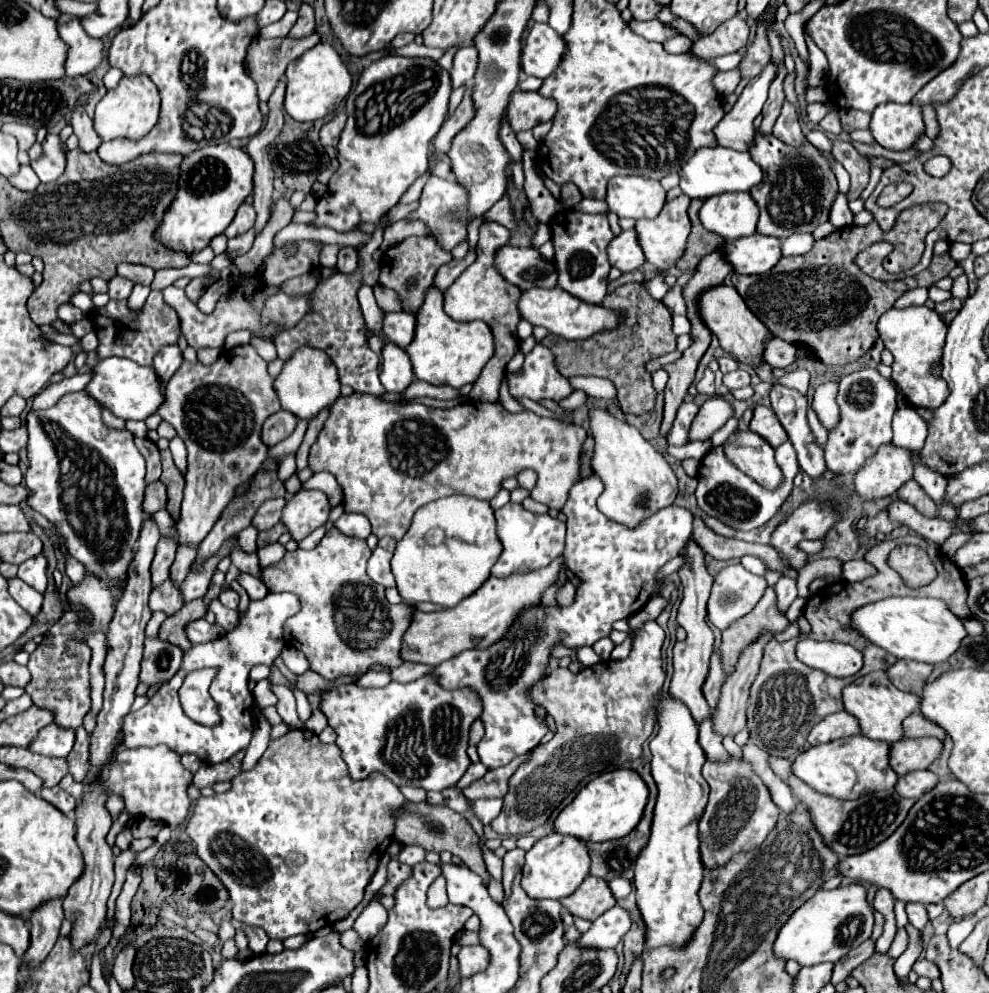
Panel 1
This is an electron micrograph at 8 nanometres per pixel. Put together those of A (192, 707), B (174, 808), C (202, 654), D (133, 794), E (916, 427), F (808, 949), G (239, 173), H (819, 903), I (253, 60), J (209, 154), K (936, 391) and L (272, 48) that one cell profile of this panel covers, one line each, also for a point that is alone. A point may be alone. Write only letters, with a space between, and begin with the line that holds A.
A
B D
C
E
F H
G J
I L
K

